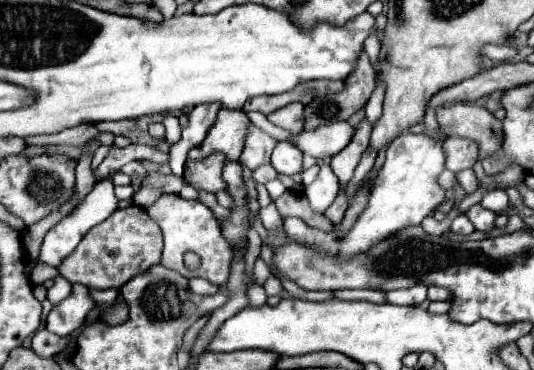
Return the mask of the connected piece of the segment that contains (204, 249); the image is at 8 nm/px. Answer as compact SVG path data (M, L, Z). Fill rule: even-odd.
M163 194L155 204L151 204L149 208L145 208L147 214L153 218L155 224L159 224L163 238L165 238L165 248L163 248L163 256L161 256L161 264L167 266L169 270L175 270L179 274L183 274L185 278L205 278L217 286L225 284L229 278L229 270L231 270L231 260L233 260L233 252L231 246L227 244L227 240L221 234L221 224L219 220L213 216L213 212L195 200L183 200L177 194ZM185 252L195 252L201 258L201 266L197 270L187 270L183 264L183 254Z

